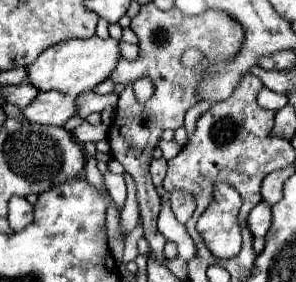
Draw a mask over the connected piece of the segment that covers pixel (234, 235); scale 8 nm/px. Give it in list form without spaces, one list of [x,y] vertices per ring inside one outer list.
[[[215,183],[213,201],[199,217],[197,231],[209,251],[219,259],[231,259],[241,249],[241,229],[237,223],[239,209],[241,195],[227,183]]]

